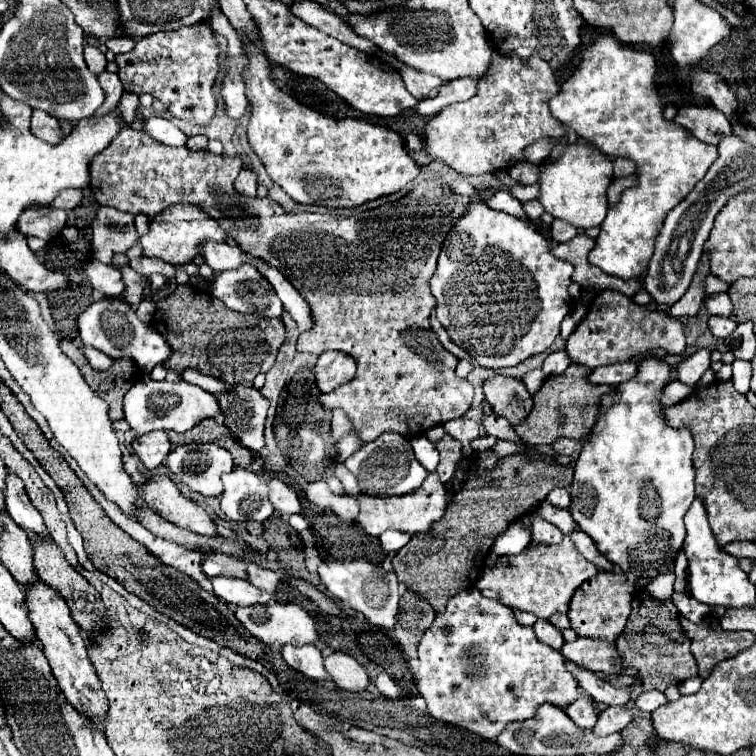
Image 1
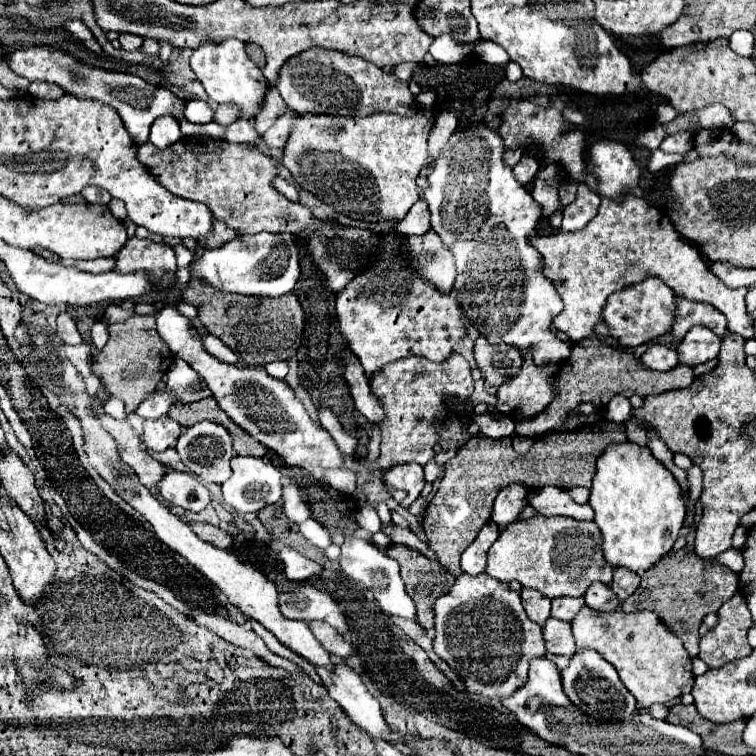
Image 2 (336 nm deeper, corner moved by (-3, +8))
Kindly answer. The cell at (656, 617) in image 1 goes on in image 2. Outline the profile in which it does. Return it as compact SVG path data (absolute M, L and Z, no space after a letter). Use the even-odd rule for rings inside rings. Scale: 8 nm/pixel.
M681 548L679 552L669 552L669 556L661 558L649 572L643 574L637 592L633 592L627 600L623 600L623 612L635 610L651 610L663 620L663 624L683 642L685 650L691 658L699 654L699 626L705 614L717 612L729 596L733 596L739 588L739 576L725 568L723 564L705 566L703 560L695 552L687 552Z

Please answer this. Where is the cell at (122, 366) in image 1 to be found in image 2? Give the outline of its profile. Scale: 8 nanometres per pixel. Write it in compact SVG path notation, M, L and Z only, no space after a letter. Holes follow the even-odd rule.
M133 314L129 320L111 326L111 340L93 358L91 364L93 374L101 380L107 392L123 400L125 412L131 414L137 410L139 402L157 388L157 382L163 378L167 366L171 364L171 350L159 338L153 316Z

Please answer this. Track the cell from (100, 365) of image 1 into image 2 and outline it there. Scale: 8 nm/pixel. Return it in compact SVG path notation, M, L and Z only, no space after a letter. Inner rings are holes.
M59 314L59 316L57 316L57 334L61 336L61 340L63 340L65 344L73 344L73 346L83 344L83 338L81 338L81 334L77 332L75 322L71 320L69 314Z

